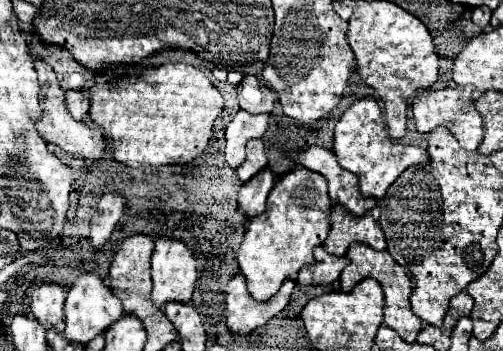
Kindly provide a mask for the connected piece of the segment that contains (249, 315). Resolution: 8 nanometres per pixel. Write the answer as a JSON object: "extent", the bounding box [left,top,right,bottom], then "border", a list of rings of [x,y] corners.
{"extent":[226,273,294,335],"border":[[[236,273],[226,285],[226,325],[236,335],[248,335],[256,327],[264,325],[270,317],[276,317],[290,301],[294,281],[284,281],[280,291],[268,301],[256,301],[246,289],[246,277]]]}

